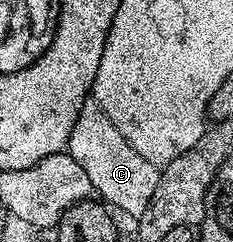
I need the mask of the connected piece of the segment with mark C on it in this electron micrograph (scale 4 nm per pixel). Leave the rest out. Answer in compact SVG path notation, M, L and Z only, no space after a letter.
M86 101L75 125L71 129L67 153L87 173L94 192L110 208L118 207L133 217L139 217L147 209L151 195L159 182L161 172L151 161L143 161L135 153L130 136L104 115L102 104Z

